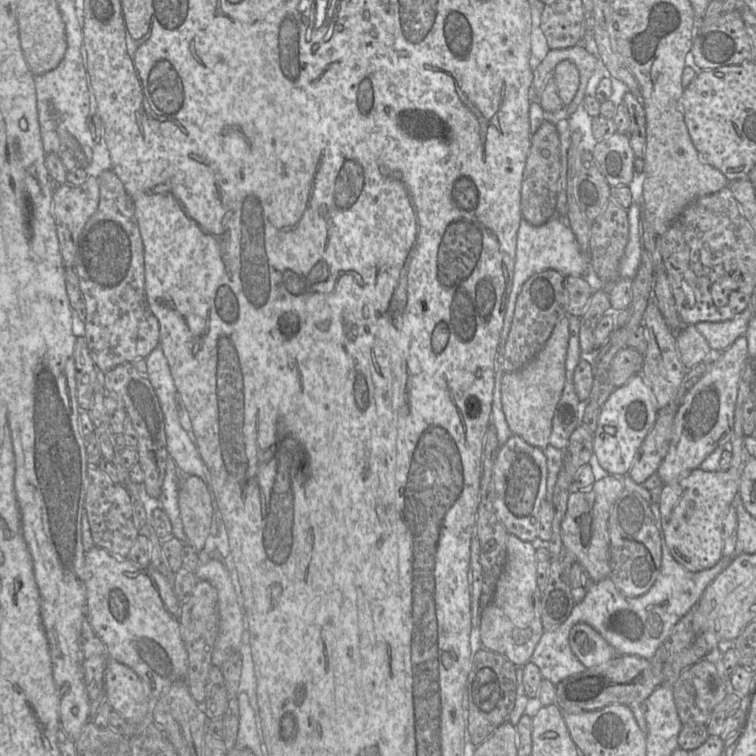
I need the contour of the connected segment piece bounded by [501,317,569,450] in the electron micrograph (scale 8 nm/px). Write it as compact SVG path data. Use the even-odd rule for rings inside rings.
M563 317L533 360L516 372L505 372L501 379L502 410L513 435L544 450L549 445L552 420L565 384L569 342L569 319Z

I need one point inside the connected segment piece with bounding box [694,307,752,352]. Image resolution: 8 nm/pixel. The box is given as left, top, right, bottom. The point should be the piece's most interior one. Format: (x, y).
(720, 335)

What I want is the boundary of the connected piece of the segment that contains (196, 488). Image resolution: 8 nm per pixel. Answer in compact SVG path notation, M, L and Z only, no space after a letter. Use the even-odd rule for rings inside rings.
M195 475L181 477L178 508L188 544L198 553L204 547L213 517L209 490L200 477Z

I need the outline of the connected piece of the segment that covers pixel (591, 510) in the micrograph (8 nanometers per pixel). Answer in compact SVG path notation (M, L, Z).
M608 475L595 481L587 490L573 490L568 498L567 511L561 525L564 553L572 554L594 582L610 577L611 574L609 518L614 503L624 489L619 478Z

